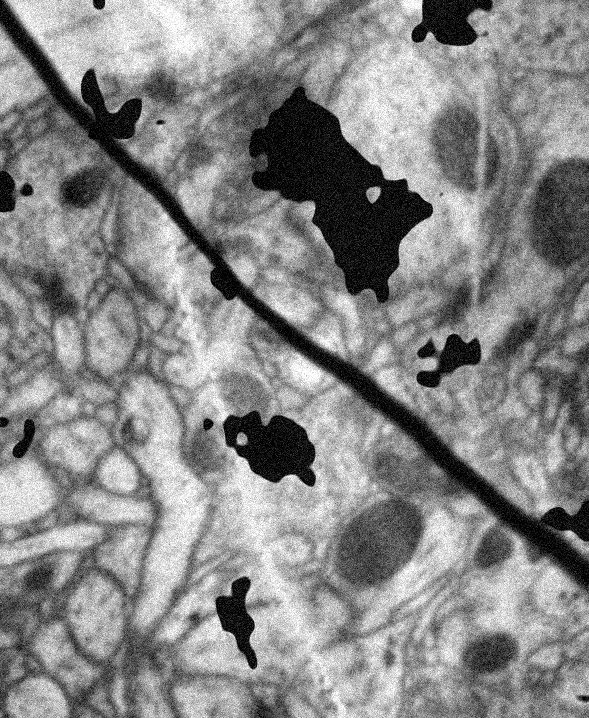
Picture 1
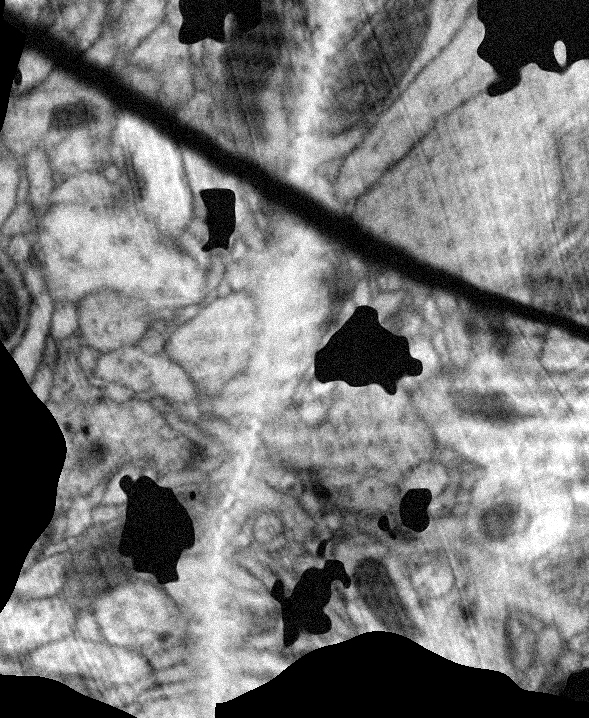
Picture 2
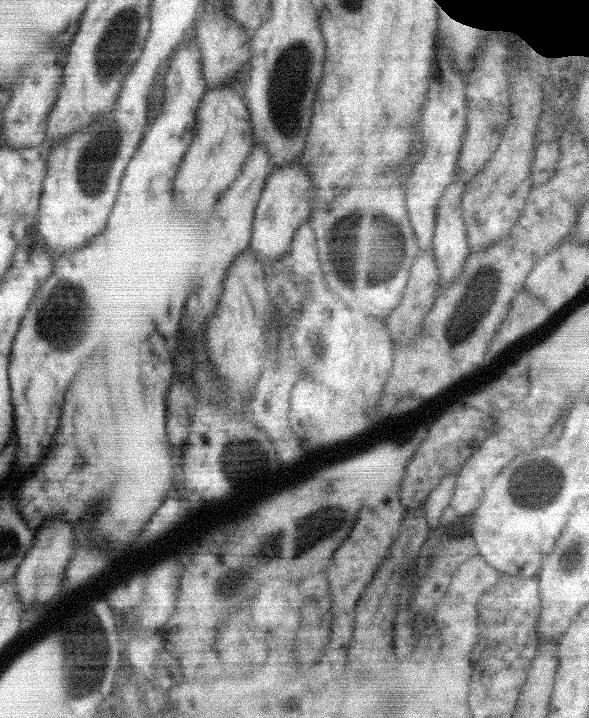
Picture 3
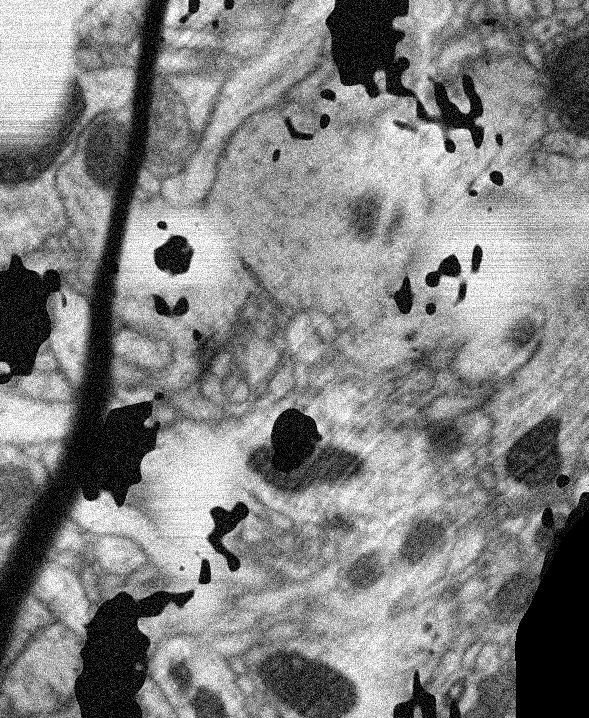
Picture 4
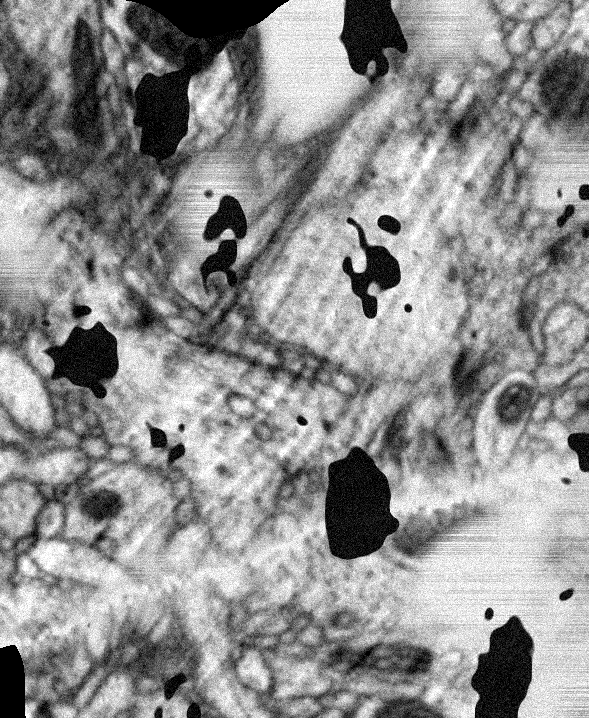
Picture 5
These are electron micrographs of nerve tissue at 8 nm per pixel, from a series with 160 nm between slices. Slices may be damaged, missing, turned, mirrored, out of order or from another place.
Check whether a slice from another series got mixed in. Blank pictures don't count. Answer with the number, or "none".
3

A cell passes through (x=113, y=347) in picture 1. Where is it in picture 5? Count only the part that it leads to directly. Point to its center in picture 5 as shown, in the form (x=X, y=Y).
(x=11, y=508)

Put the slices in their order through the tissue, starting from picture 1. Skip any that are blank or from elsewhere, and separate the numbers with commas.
1, 4, 5, 2

